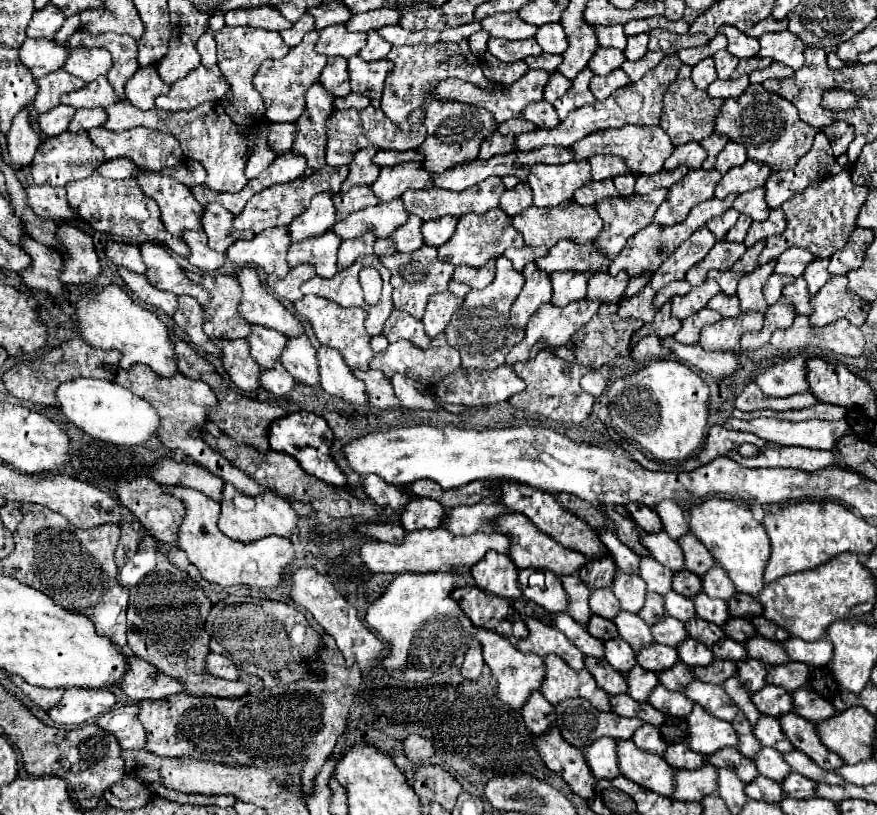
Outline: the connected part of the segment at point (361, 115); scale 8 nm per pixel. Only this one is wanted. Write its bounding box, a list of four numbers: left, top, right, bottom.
[326,107,426,167]

